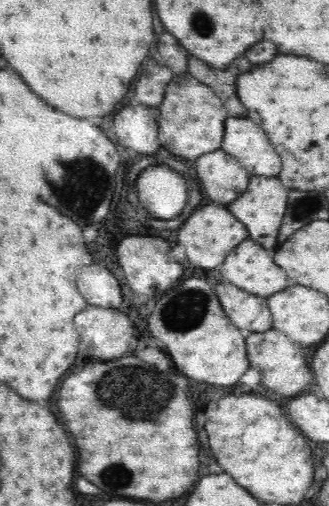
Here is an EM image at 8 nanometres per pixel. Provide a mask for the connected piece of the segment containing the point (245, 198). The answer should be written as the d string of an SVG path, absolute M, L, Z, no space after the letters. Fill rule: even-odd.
M253 174L248 179L246 190L225 205L225 207L237 221L247 228L252 241L271 251L279 239L278 231L286 210L287 196L288 189L277 177L265 177Z

